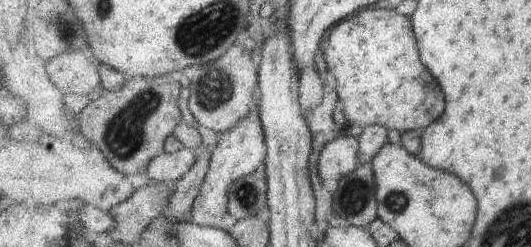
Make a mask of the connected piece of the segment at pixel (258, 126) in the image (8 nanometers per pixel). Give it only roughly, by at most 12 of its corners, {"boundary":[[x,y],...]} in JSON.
{"boundary":[[263,122],[222,135],[189,220],[224,228],[231,184],[267,157]]}

